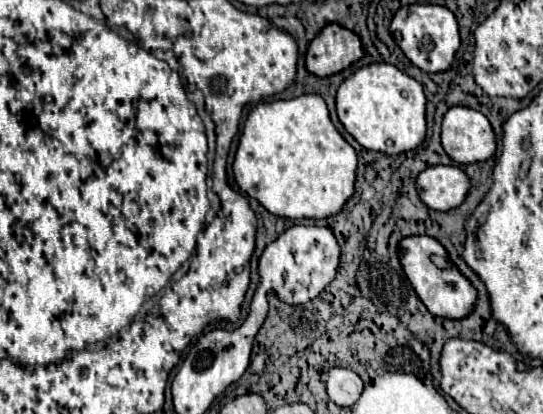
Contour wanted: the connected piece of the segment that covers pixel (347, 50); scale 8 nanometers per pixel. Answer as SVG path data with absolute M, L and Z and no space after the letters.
M327 25L307 49L307 71L319 77L341 73L365 55L361 37L341 25Z

